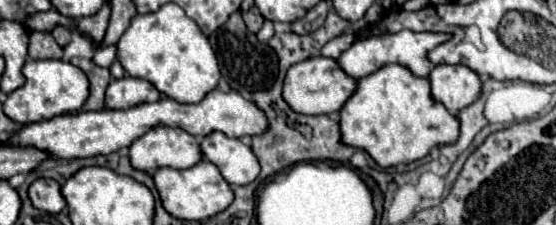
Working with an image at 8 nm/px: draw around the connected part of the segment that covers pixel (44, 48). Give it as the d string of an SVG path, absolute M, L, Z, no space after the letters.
M31 33L31 43L29 43L29 57L31 59L61 59L63 57L63 47L57 45L57 41L51 37L51 33Z

